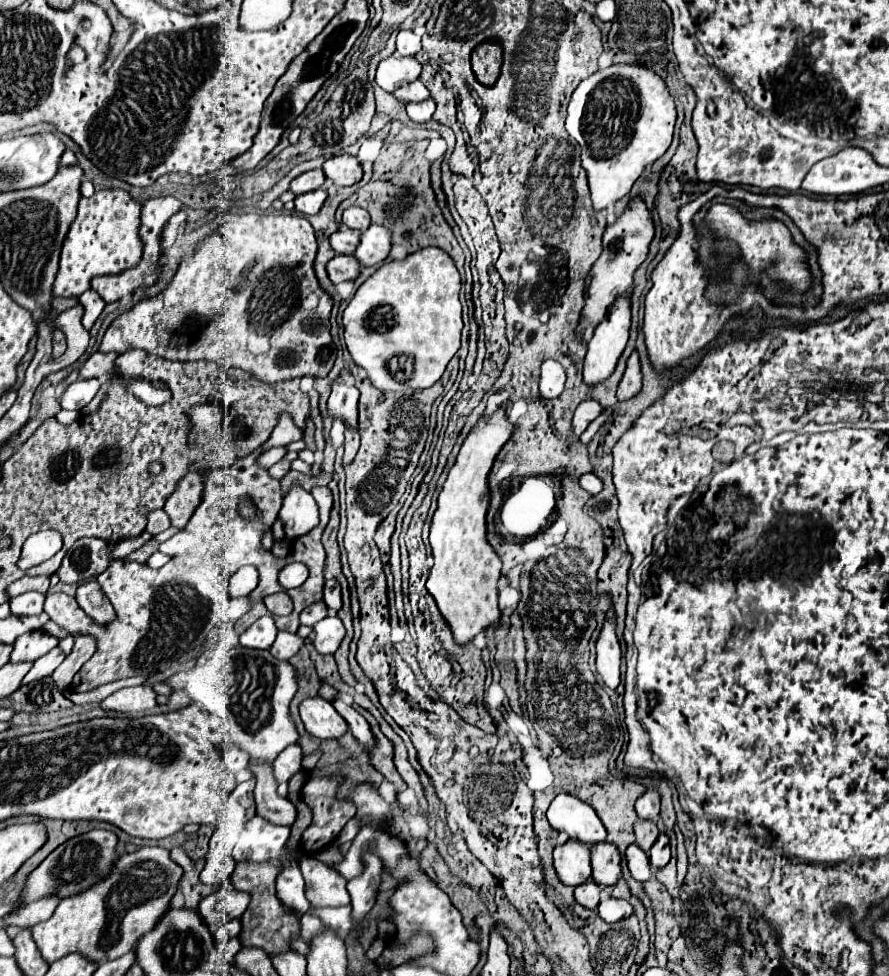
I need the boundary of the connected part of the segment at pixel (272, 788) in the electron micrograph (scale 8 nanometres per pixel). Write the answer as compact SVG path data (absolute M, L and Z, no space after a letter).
M255 760L249 764L249 770L257 780L257 786L255 786L257 814L273 824L291 826L295 822L297 810L287 798L281 798L277 794L277 780L273 776L273 766Z

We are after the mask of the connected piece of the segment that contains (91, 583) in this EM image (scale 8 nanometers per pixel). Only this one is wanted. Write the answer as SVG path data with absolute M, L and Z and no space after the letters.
M87 580L79 584L77 602L97 624L107 624L115 618L115 610L109 598L105 600L105 593L101 590L97 580Z

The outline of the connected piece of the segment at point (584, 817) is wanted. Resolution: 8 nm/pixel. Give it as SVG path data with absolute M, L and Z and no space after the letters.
M567 792L555 796L547 810L547 820L555 830L567 832L569 838L585 844L603 842L607 836L605 826L599 820L597 812L587 802Z

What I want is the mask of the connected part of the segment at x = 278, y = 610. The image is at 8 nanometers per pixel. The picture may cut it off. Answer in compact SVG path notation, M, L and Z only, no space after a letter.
M278 592L264 599L264 604L271 614L287 616L293 610L292 600L285 592Z

